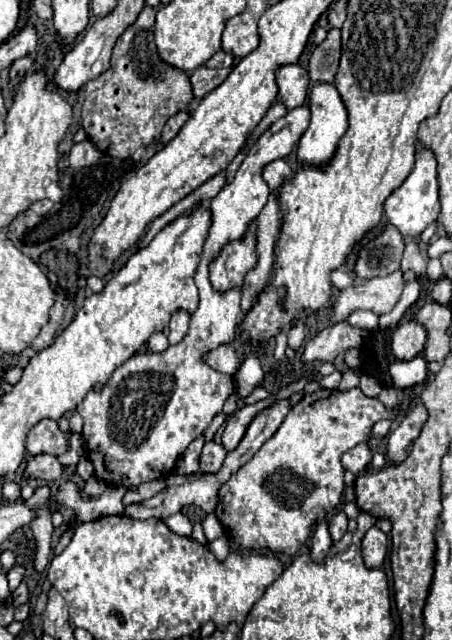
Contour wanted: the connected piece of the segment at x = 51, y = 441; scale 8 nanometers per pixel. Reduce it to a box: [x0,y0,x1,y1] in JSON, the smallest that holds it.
[27,420,67,456]

